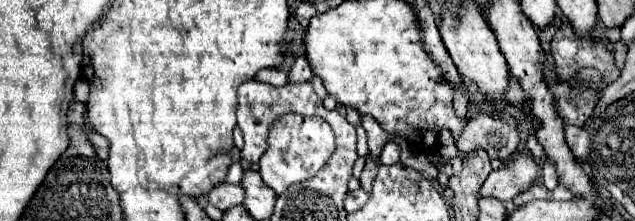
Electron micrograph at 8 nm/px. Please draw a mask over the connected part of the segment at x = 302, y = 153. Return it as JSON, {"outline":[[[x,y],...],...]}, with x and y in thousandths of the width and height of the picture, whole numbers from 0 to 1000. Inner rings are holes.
{"outline":[[[450,511],[428,557],[422,602],[422,674],[409,710],[409,792],[435,882],[447,873],[460,828],[494,801],[504,756],[523,710],[529,674],[529,620],[523,575],[504,529],[479,529],[466,511]]]}

